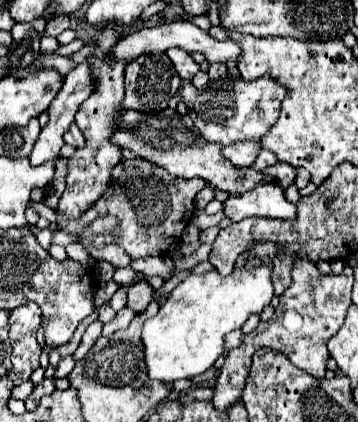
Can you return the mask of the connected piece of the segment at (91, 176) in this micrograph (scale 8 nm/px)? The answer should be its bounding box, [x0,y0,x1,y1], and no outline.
[59,28,125,218]

